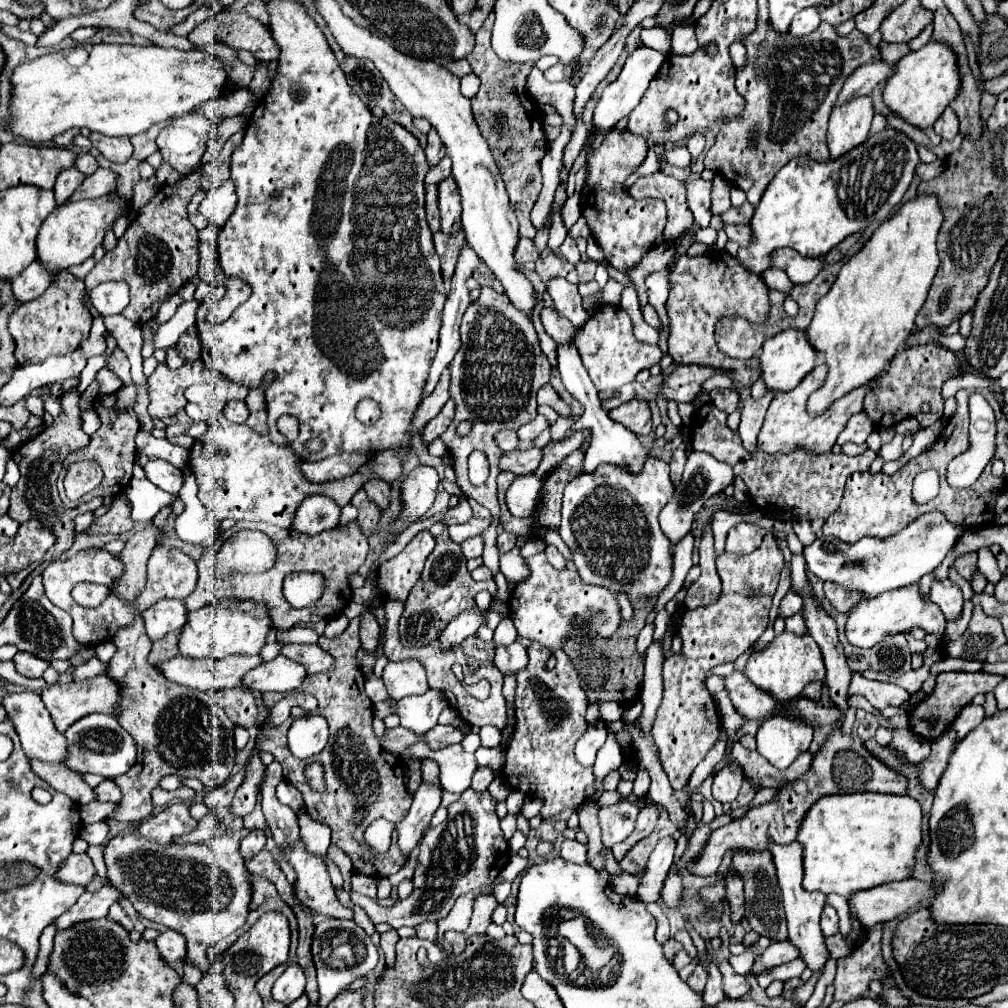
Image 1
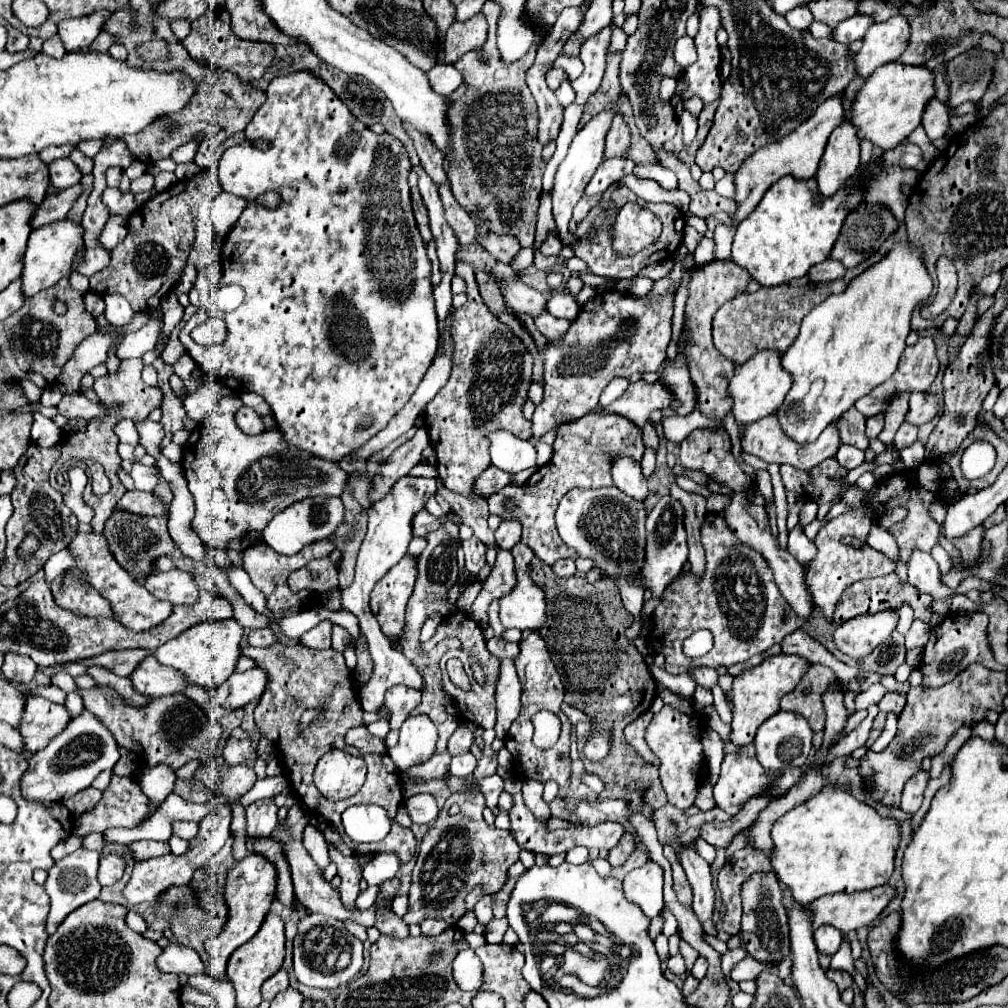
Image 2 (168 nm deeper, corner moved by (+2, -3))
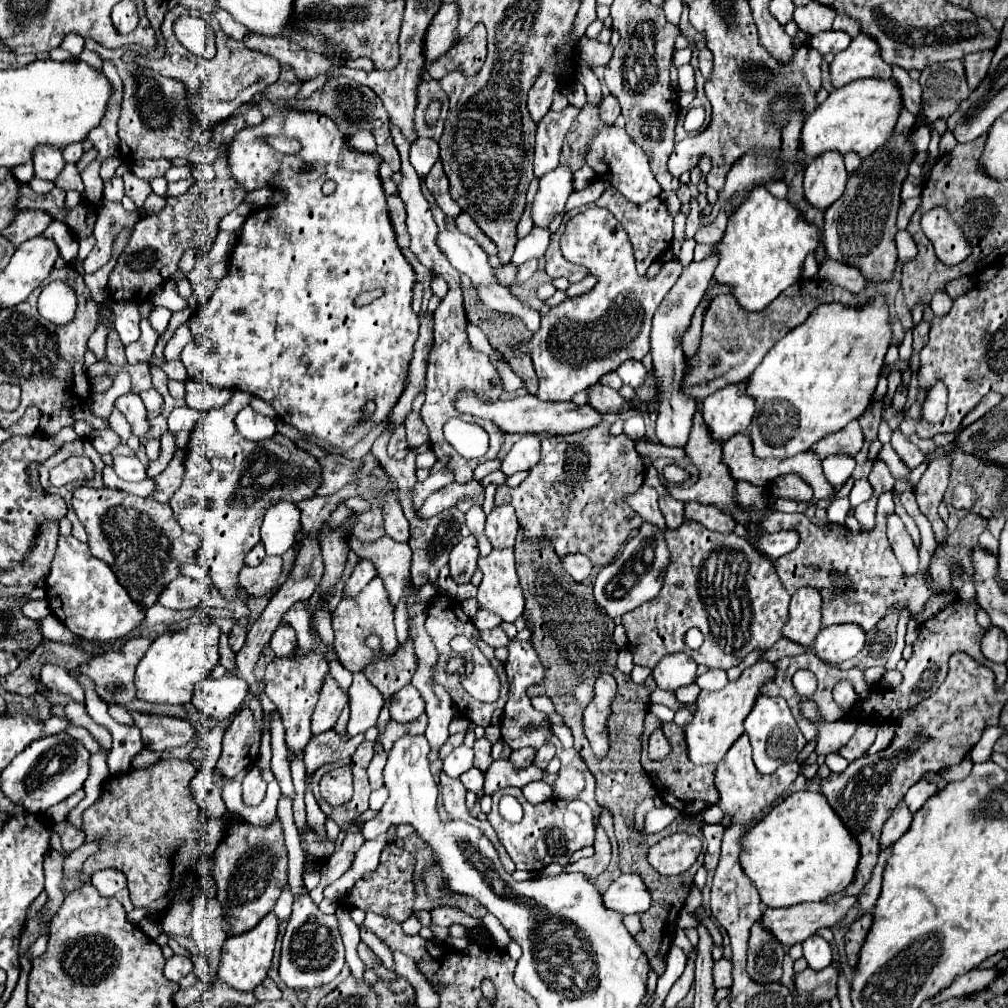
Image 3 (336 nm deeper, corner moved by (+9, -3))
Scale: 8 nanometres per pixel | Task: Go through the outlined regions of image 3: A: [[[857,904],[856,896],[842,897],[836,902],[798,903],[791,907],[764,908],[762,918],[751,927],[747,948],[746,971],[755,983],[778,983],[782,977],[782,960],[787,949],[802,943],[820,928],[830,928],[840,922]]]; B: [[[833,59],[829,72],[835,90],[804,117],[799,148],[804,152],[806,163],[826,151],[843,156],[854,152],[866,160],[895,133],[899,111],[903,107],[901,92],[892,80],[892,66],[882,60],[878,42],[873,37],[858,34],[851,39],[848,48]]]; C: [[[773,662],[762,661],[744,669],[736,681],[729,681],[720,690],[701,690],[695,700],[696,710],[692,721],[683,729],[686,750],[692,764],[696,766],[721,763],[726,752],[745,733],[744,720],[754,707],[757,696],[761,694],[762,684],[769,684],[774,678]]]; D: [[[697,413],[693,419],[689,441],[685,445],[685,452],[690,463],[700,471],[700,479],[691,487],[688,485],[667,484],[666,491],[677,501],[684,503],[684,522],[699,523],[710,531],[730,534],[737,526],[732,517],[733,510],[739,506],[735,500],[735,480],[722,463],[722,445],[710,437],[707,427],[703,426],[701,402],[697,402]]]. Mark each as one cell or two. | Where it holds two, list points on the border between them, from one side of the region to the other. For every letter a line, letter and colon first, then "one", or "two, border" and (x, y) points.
A: two, border (761, 920), (760, 923), (786, 949)
B: two, border (891, 78), (858, 78), (835, 89)
C: one
D: two, border (685, 504), (689, 501), (711, 504), (731, 514)

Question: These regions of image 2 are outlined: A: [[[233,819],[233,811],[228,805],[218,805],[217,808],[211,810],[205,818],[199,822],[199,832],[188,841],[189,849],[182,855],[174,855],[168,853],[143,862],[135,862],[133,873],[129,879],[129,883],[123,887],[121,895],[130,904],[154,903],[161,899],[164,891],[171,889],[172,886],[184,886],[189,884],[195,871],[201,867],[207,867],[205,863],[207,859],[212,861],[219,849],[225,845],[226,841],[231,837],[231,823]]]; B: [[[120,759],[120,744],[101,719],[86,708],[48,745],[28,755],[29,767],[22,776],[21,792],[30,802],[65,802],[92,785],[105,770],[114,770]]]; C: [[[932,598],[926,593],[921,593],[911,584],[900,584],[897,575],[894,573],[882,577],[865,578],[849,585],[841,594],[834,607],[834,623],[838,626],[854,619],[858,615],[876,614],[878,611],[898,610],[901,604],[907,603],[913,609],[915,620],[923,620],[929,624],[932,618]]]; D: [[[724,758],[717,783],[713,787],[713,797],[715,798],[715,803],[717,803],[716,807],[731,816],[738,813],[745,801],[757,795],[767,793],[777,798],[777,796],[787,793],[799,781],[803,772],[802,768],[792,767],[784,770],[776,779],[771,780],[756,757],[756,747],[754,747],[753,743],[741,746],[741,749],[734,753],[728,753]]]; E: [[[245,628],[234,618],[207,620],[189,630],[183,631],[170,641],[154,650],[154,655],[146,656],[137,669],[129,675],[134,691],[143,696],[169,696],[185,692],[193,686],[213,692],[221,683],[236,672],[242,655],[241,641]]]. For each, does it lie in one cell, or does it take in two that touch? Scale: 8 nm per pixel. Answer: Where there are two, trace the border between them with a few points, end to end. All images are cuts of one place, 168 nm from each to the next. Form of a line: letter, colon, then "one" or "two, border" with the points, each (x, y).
A: one
B: one
C: one
D: one
E: two, border (154, 655), (163, 664), (177, 669), (194, 685)

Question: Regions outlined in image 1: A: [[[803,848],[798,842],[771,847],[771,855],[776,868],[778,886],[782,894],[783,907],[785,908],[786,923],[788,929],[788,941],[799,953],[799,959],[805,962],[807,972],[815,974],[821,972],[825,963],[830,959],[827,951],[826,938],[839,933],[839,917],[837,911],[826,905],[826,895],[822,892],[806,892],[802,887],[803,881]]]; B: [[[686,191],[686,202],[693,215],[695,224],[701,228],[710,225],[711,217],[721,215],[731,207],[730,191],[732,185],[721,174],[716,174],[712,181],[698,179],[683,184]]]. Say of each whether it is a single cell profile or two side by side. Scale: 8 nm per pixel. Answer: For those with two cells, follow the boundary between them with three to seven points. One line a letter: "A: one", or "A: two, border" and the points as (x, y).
A: two, border (826, 905), (822, 909), (819, 920), (820, 930), (825, 939)
B: two, border (712, 181), (710, 202), (711, 211), (714, 214)

